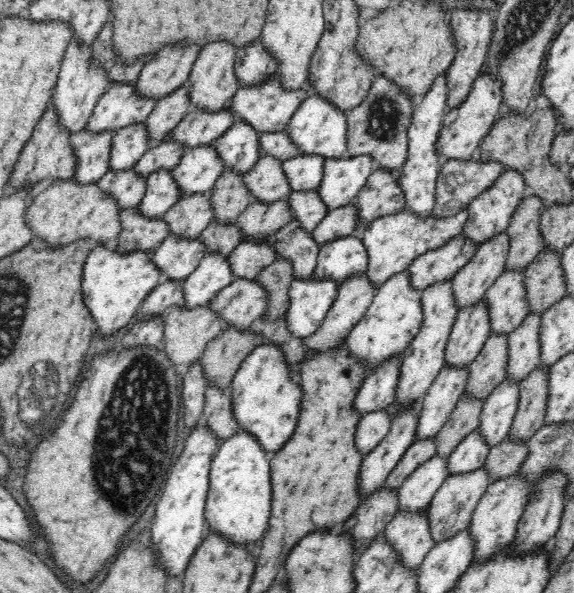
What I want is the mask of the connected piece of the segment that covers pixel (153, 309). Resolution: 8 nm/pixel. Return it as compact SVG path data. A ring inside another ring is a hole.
M165 279L143 301L138 309L143 314L142 320L161 318L169 308L183 308L184 298L181 294L181 282Z

